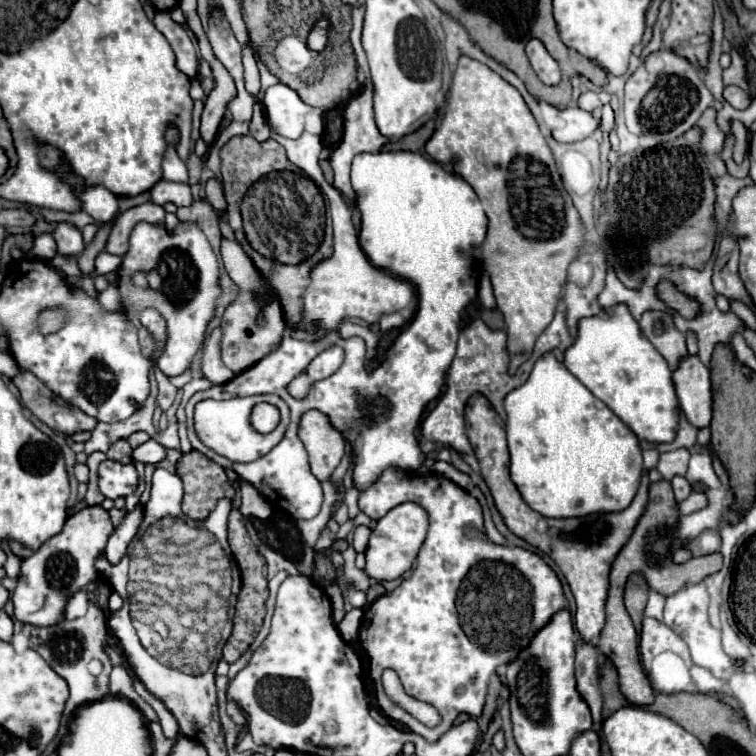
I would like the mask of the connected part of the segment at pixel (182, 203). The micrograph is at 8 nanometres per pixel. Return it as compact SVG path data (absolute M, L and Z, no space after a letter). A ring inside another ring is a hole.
M158 181L150 191L150 201L156 205L174 203L176 207L188 207L192 205L192 193L188 183L170 183L170 181Z

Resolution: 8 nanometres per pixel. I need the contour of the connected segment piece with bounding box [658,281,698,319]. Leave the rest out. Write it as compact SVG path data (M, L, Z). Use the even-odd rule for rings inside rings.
M668 281L660 283L658 291L660 291L660 297L666 301L666 305L672 307L672 309L676 309L680 315L692 319L698 313L698 303L692 301L692 299L688 299L686 295L678 293L678 289L674 289L674 285L670 285Z

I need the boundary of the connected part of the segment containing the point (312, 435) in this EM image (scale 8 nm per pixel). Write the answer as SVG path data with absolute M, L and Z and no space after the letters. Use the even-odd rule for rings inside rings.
M306 411L300 417L298 437L310 455L310 469L318 481L330 479L344 455L342 435L320 411Z

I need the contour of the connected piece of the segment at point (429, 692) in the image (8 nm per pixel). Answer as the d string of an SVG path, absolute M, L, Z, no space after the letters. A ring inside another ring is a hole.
M386 469L374 485L360 493L358 505L360 511L366 513L370 519L380 519L392 507L406 501L418 503L428 511L430 529L426 541L420 547L412 575L404 579L392 593L378 597L372 607L364 611L358 643L368 655L370 677L376 683L376 707L380 709L380 713L392 721L406 725L412 733L422 735L426 741L436 741L452 727L458 713L468 713L470 717L482 715L490 677L498 671L498 667L512 663L522 651L522 645L526 649L532 637L550 621L554 613L564 609L566 603L560 579L542 561L542 557L522 547L508 549L486 541L482 509L478 501L442 475L432 473L428 477L410 477L404 471ZM384 669L394 669L398 673L404 691L410 697L434 705L442 715L442 723L436 727L426 727L400 705L396 705L384 693L380 681Z

